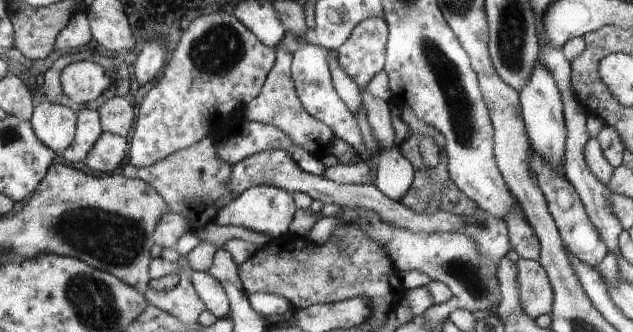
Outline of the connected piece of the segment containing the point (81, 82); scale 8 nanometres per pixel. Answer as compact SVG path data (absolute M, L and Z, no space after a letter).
M78 61L68 65L60 75L62 92L76 104L97 100L110 86L109 76L100 65Z

